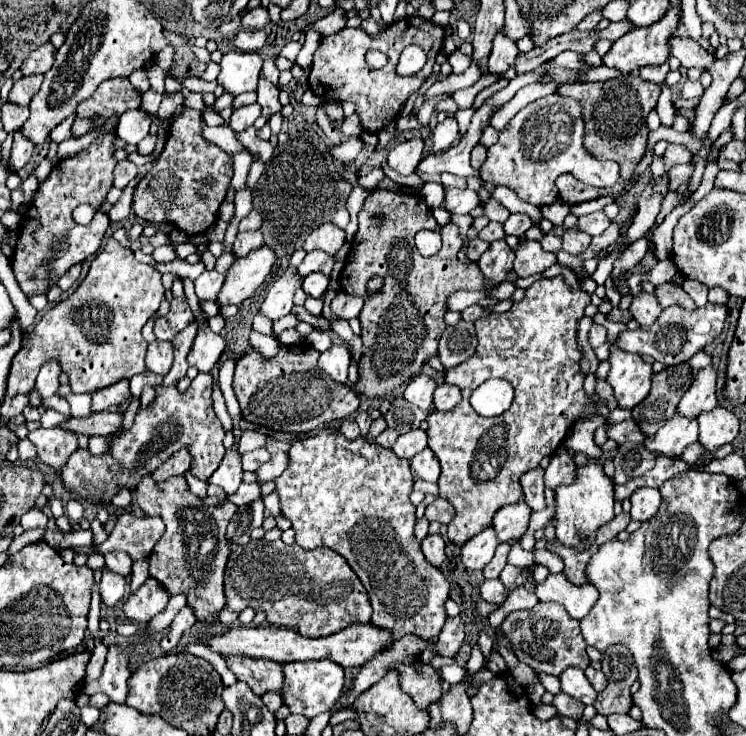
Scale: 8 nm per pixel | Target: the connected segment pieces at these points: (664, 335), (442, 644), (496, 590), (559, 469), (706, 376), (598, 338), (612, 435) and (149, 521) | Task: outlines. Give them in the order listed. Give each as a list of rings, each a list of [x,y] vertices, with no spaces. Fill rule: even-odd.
[[[706,303],[704,307],[696,307],[694,311],[688,311],[680,305],[672,305],[668,309],[662,309],[656,323],[652,323],[648,327],[638,327],[636,331],[628,331],[628,329],[622,331],[616,339],[616,345],[620,345],[624,351],[648,355],[648,357],[672,367],[676,363],[686,363],[692,355],[696,355],[706,345],[716,341],[724,329],[728,313],[730,313],[728,305],[720,305],[720,303]]]
[[[448,617],[440,635],[438,635],[438,653],[454,657],[464,641],[464,623],[460,617]]]
[[[494,579],[494,581],[484,581],[482,583],[482,591],[480,591],[482,599],[488,601],[488,603],[494,603],[494,605],[500,605],[506,595],[508,595],[508,589],[502,585],[500,579]]]
[[[558,449],[552,455],[550,465],[546,467],[546,477],[544,477],[546,487],[556,491],[556,487],[566,485],[566,481],[570,485],[572,481],[576,481],[576,477],[578,477],[578,465],[574,463],[572,455],[566,449]]]
[[[708,365],[704,369],[700,369],[694,379],[692,385],[686,389],[678,411],[686,417],[698,417],[700,411],[710,411],[712,407],[718,405],[718,389],[716,389],[716,367]]]
[[[594,323],[592,329],[590,329],[590,345],[596,349],[596,347],[600,347],[604,341],[606,341],[606,327]]]
[[[624,421],[620,423],[612,423],[612,425],[606,424],[606,433],[608,439],[616,441],[616,443],[626,443],[626,441],[632,441],[632,443],[642,443],[646,437],[642,435],[642,431],[638,431],[638,425],[630,425],[630,421]]]
[[[124,511],[108,541],[98,545],[98,551],[126,551],[132,557],[132,561],[148,557],[156,545],[156,539],[164,535],[164,521],[160,519],[162,517],[138,519],[132,513]]]

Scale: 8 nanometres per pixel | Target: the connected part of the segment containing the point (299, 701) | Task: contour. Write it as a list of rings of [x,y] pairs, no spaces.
[[[298,661],[284,665],[284,691],[282,701],[290,707],[292,713],[306,717],[316,717],[324,711],[330,711],[344,691],[344,669],[332,661]]]

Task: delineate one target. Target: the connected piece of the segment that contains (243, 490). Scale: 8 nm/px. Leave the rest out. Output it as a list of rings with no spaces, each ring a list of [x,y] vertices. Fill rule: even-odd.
[[[242,483],[242,485],[236,489],[236,493],[228,495],[228,501],[236,503],[236,505],[248,505],[248,503],[256,501],[258,497],[260,497],[260,487],[258,487],[256,483],[250,483],[250,485]]]

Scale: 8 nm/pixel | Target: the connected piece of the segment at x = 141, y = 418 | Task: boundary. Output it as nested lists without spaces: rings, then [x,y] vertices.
[[[198,373],[184,393],[178,393],[172,387],[158,387],[156,401],[148,409],[140,407],[132,429],[126,435],[112,435],[112,439],[114,445],[110,455],[92,457],[86,449],[78,449],[64,465],[62,483],[78,499],[82,497],[108,503],[120,487],[132,489],[142,475],[152,473],[182,447],[190,447],[194,457],[190,471],[198,479],[206,481],[220,465],[226,451],[224,429],[212,409],[212,375]]]

